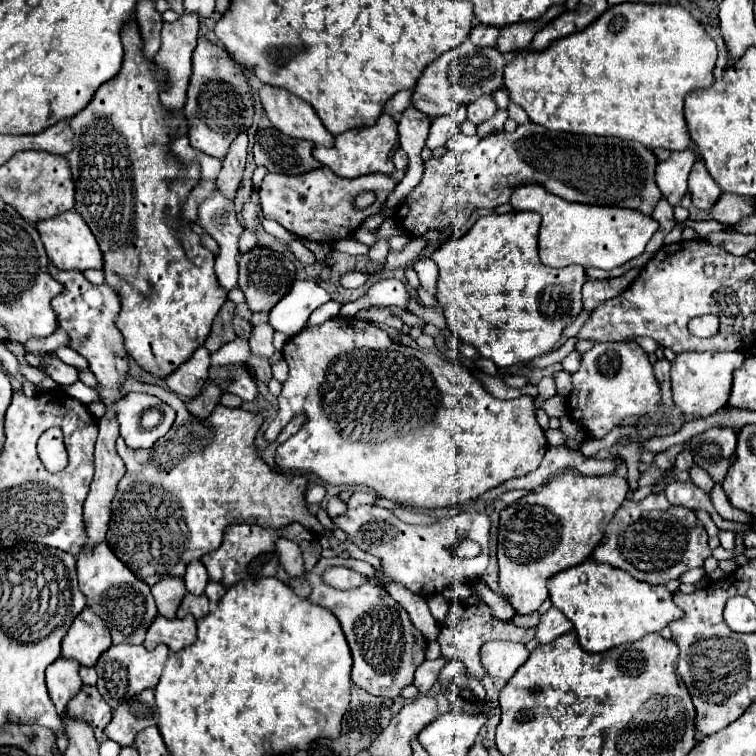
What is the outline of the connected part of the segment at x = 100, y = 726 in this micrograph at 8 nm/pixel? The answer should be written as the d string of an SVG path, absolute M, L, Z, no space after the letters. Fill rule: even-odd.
M82 686L76 698L68 702L68 716L92 726L98 744L106 740L104 728L112 718L112 710L104 702L104 698L100 698L100 692L96 690L96 686Z

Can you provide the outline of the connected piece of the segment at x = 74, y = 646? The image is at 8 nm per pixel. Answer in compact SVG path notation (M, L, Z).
M82 610L76 620L72 622L70 630L66 632L64 640L62 640L62 656L66 660L76 660L80 666L96 666L98 658L102 652L106 652L112 646L110 642L110 634L108 628L104 626L104 622L100 622L100 618L96 618L90 610Z

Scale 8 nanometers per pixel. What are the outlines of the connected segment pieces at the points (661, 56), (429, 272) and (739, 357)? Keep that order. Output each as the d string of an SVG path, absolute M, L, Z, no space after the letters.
M660 2L660 4L620 4L620 6L614 6L614 8L606 10L596 22L592 22L592 26L552 42L552 46L548 46L542 52L524 50L524 52L516 54L512 60L508 60L508 64L504 68L504 86L508 90L510 100L514 100L518 106L522 106L526 110L528 118L534 124L540 124L546 130L570 132L570 134L588 134L588 136L592 136L592 134L594 136L618 136L618 138L624 138L624 140L640 142L640 144L644 144L652 150L654 148L686 150L692 140L690 140L686 120L684 120L684 112L682 112L684 96L692 90L708 88L714 82L714 76L712 76L714 64L716 64L716 44L714 44L714 40L706 34L704 26L698 20L694 20L694 16L688 10L684 10L682 6L664 4L664 2Z
M418 260L414 264L414 270L420 278L420 286L430 292L432 296L436 296L436 280L438 280L438 266L434 264L434 260Z
M682 352L674 358L670 378L672 378L672 396L674 404L686 416L712 416L726 406L732 372L744 360L742 352Z

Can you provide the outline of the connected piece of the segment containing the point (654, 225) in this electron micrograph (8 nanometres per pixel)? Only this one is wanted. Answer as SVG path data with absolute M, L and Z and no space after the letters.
M538 184L520 186L514 190L510 204L514 210L532 210L542 216L542 228L538 234L540 260L550 268L566 268L570 264L594 266L612 270L640 256L658 230L658 222L652 216L644 216L638 210L620 210L616 206L584 206L564 202Z

